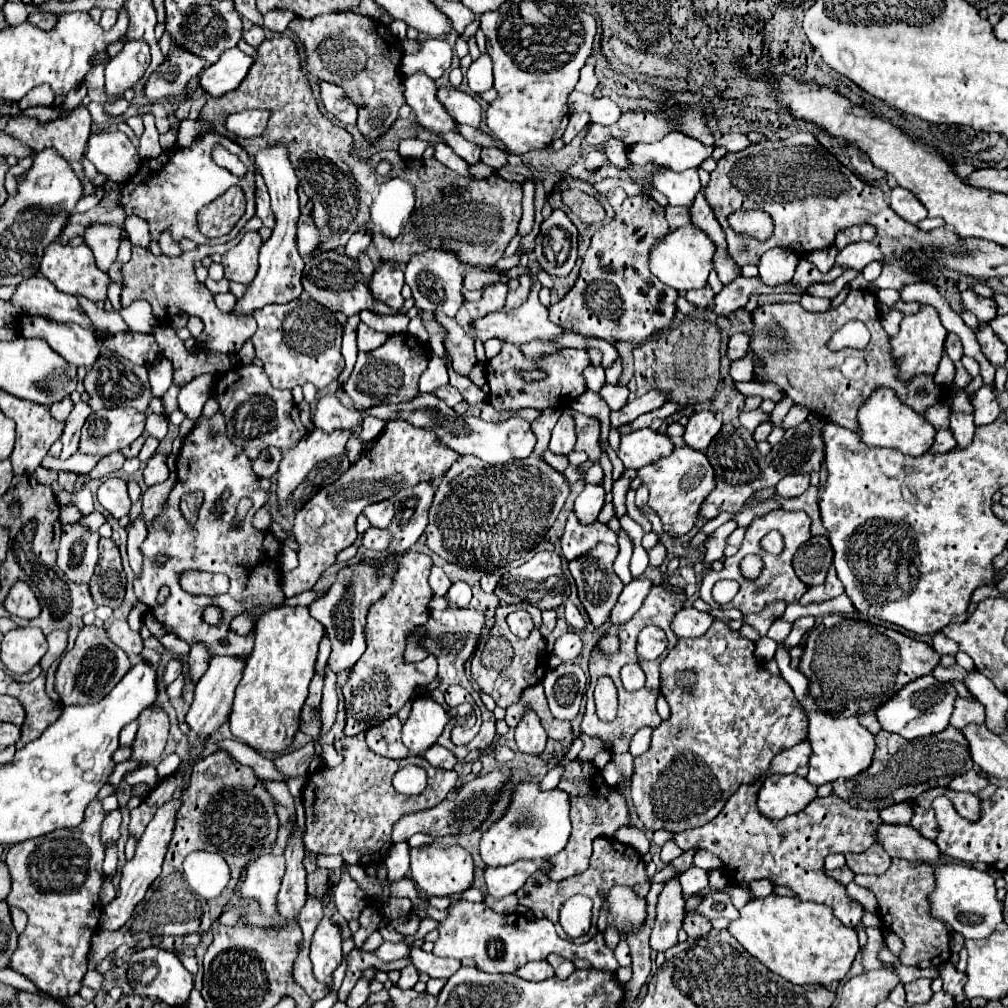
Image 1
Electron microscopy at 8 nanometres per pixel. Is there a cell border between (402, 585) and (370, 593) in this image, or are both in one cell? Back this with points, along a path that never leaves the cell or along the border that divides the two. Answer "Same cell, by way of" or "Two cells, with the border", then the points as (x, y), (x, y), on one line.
Two cells, with the border (352, 668), (366, 650), (365, 628), (371, 606), (376, 605), (393, 585), (394, 573), (398, 569), (397, 558)

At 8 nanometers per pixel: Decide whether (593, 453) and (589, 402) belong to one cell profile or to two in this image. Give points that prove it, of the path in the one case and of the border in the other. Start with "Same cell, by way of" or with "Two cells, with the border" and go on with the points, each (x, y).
Two cells, with the border (569, 408), (575, 409), (577, 410), (577, 412), (582, 412), (587, 416), (599, 419), (599, 422), (601, 423), (600, 441), (602, 444)

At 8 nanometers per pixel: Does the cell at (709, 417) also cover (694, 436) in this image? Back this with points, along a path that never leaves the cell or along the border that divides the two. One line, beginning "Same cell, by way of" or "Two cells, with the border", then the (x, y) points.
Same cell, by way of (703, 427)

